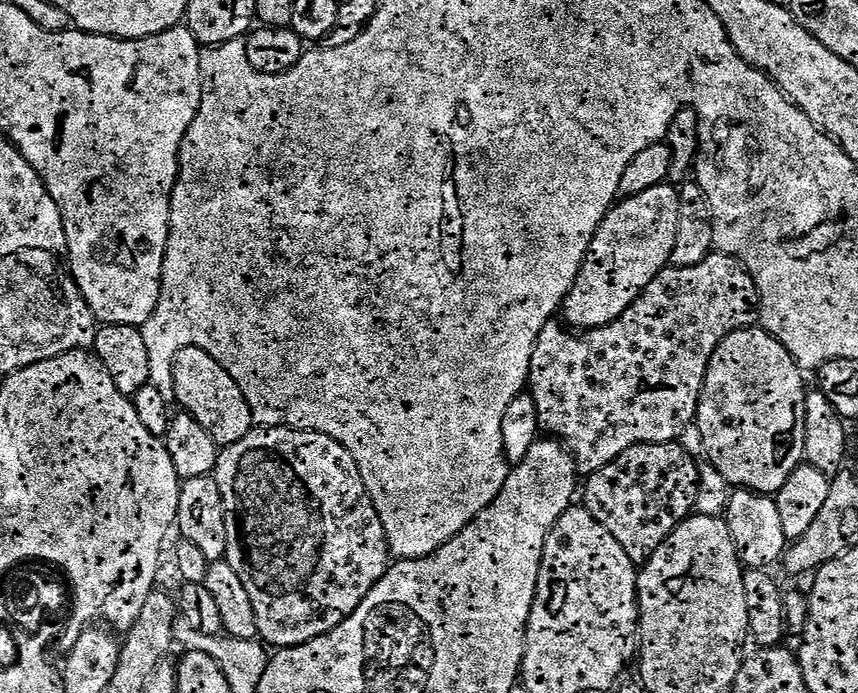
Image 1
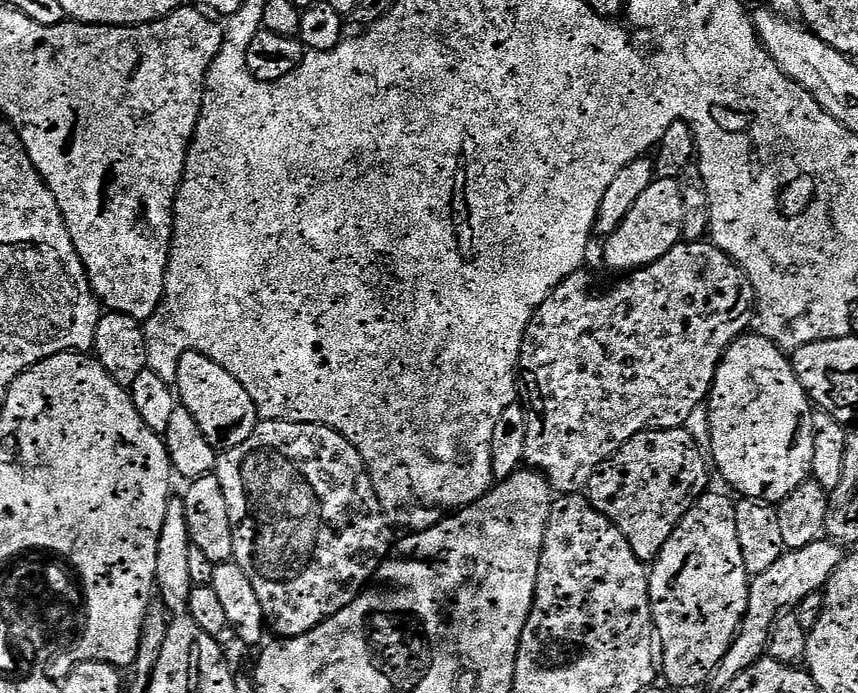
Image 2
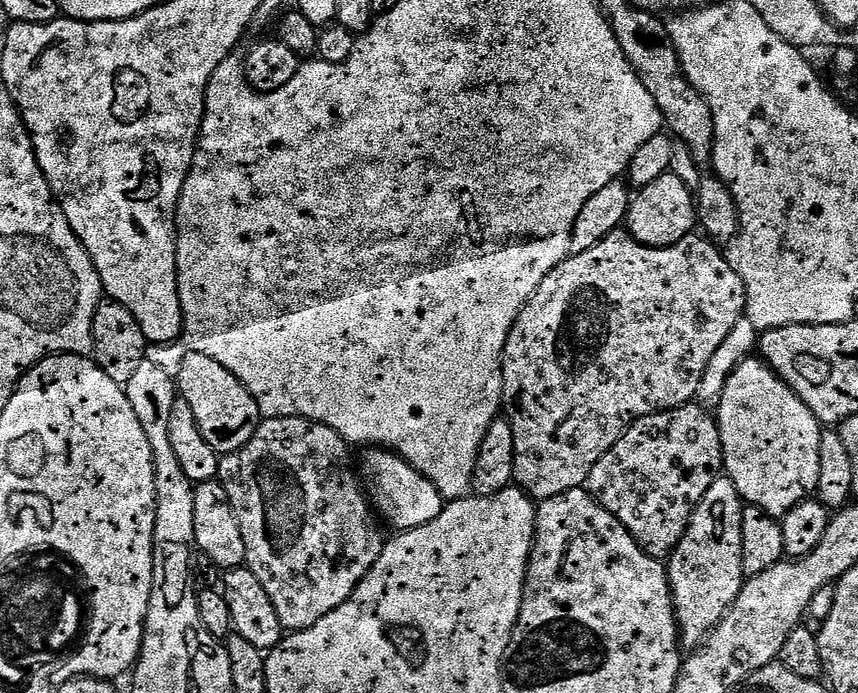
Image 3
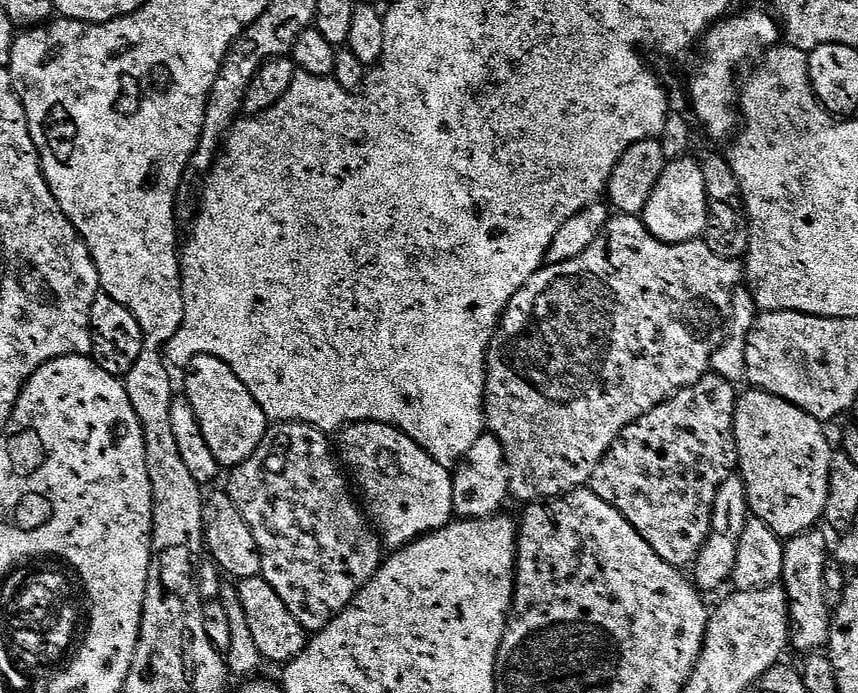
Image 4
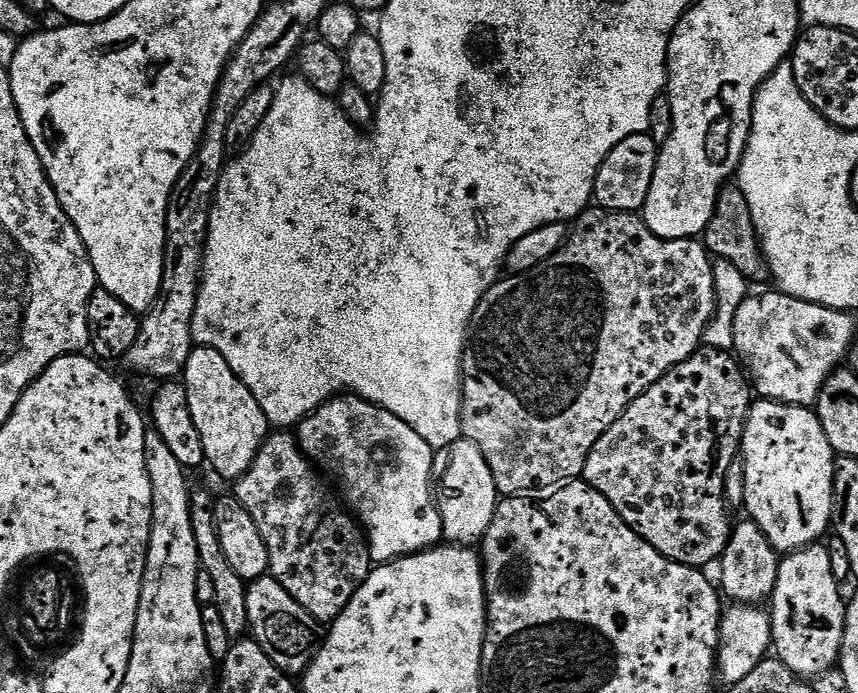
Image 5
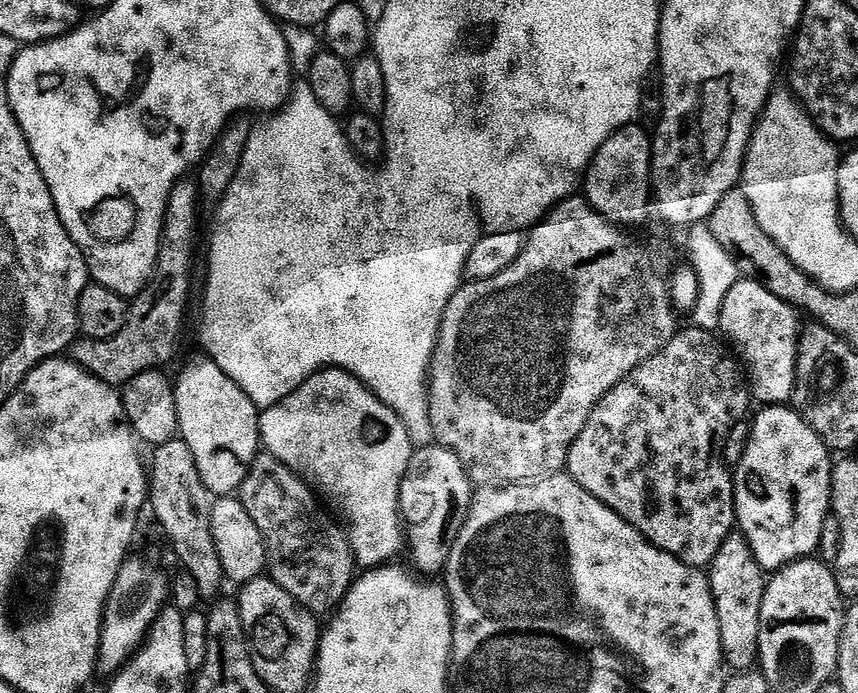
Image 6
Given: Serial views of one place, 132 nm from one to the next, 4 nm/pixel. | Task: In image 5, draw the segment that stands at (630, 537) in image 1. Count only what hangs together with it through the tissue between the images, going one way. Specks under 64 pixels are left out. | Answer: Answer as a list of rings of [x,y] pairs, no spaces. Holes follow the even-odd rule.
[[[704,346],[690,358],[686,358],[686,362],[674,366],[665,376],[658,378],[658,382],[654,382],[641,396],[634,398],[634,402],[628,404],[626,411],[607,430],[600,434],[598,442],[594,442],[594,446],[586,458],[582,473],[584,483],[589,484],[594,490],[602,493],[610,502],[610,506],[614,506],[614,510],[618,515],[647,544],[654,546],[654,550],[661,552],[666,559],[673,560],[679,564],[688,564],[692,568],[703,569],[705,567],[704,564],[715,565],[720,557],[724,555],[728,545],[728,537],[730,535],[728,511],[730,511],[730,508],[726,503],[726,481],[728,471],[737,463],[738,453],[741,451],[744,438],[744,423],[748,420],[748,409],[754,403],[754,392],[750,387],[750,380],[746,375],[745,369],[731,355],[729,356],[724,352],[719,352],[716,348]]]

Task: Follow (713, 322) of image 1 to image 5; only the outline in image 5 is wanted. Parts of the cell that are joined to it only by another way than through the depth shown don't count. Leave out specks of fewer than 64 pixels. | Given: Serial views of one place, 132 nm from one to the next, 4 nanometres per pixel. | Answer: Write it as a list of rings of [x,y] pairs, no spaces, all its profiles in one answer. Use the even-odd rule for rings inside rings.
[[[633,218],[618,226],[622,238],[622,256],[618,260],[620,272],[616,275],[606,275],[604,285],[607,289],[608,314],[588,314],[588,310],[576,300],[576,286],[568,282],[566,270],[560,270],[556,264],[547,264],[545,261],[529,268],[527,272],[508,274],[496,281],[492,288],[479,300],[470,313],[470,332],[467,337],[462,357],[462,383],[460,386],[460,430],[463,439],[474,442],[482,454],[484,461],[490,466],[492,477],[496,479],[497,489],[504,494],[532,494],[535,488],[552,490],[565,482],[571,482],[584,471],[584,463],[600,434],[609,428],[619,416],[628,408],[634,398],[638,398],[658,378],[662,378],[674,366],[686,362],[701,347],[700,339],[708,328],[708,319],[716,312],[716,287],[712,266],[713,257],[699,239],[690,240],[663,240],[658,238],[644,224],[643,219]],[[540,456],[544,456],[544,474],[540,474]]]

